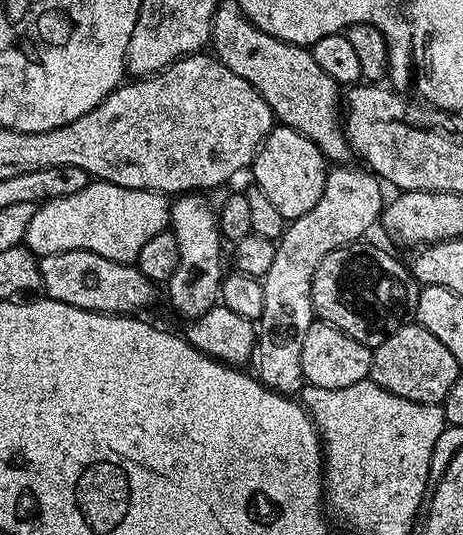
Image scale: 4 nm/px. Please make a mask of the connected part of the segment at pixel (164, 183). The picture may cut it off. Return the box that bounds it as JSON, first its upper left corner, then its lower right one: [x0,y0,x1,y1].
[26,54,274,193]

